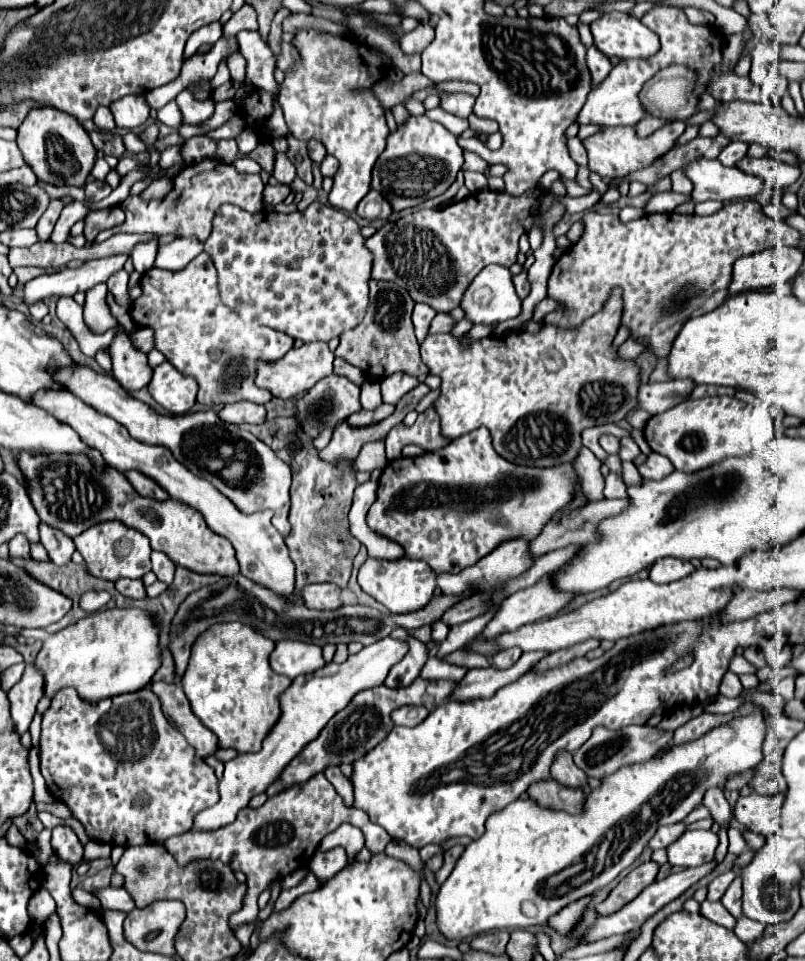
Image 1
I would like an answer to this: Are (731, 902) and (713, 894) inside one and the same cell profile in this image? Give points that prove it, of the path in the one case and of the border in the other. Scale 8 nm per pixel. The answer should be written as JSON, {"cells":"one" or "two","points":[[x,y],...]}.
{"cells":"two","points":[[719,902],[721,896],[726,892],[726,889],[729,887],[729,884],[733,883],[736,880],[736,877],[738,876]]}

